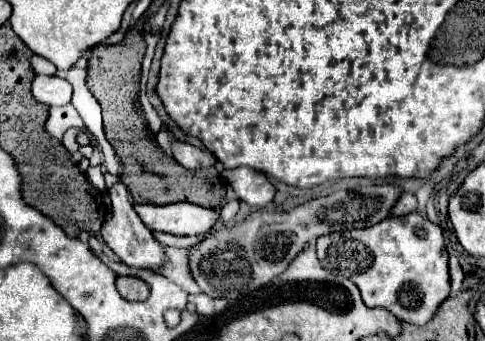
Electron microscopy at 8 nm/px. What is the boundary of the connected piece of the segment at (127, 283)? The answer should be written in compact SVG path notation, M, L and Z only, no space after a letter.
M117 277L117 291L127 301L145 301L149 297L149 285L139 277Z

